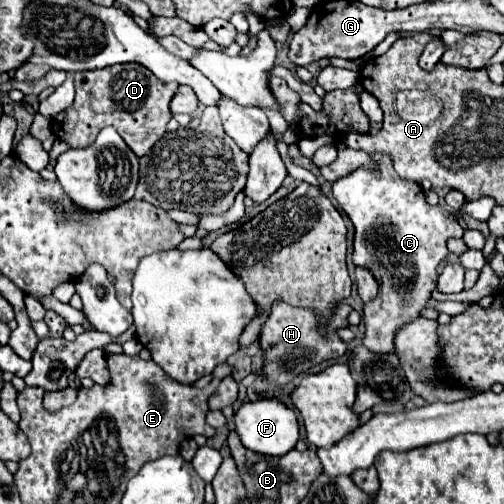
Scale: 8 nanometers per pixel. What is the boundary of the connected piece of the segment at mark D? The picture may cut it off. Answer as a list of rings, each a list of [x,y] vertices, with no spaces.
[[[114,64],[92,72],[74,74],[76,98],[72,106],[52,118],[52,132],[70,148],[88,148],[94,144],[104,126],[114,126],[136,156],[144,156],[164,136],[166,124],[172,120],[170,100],[178,84],[164,84],[140,64]]]

